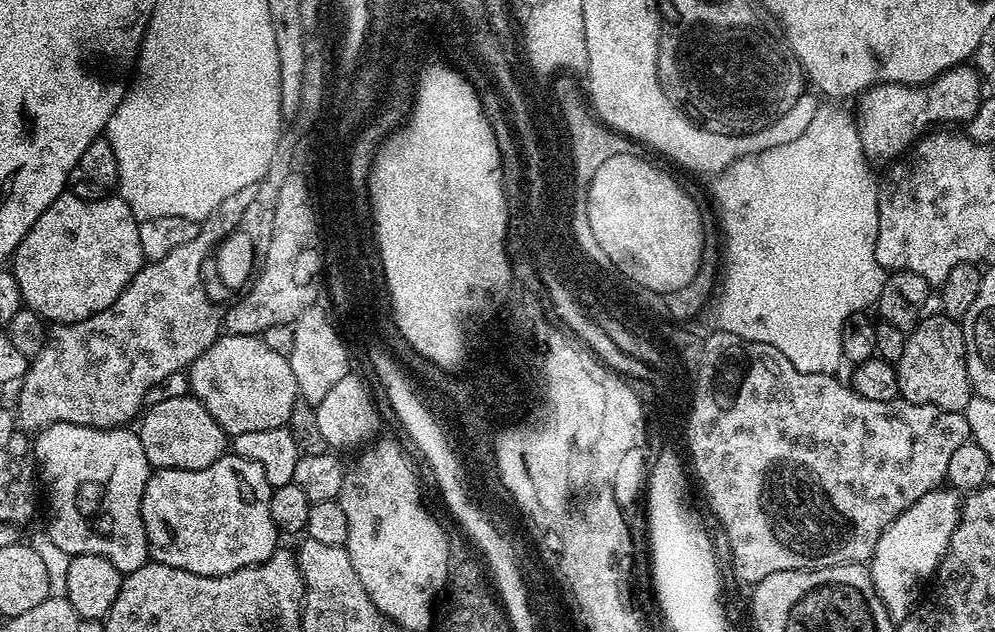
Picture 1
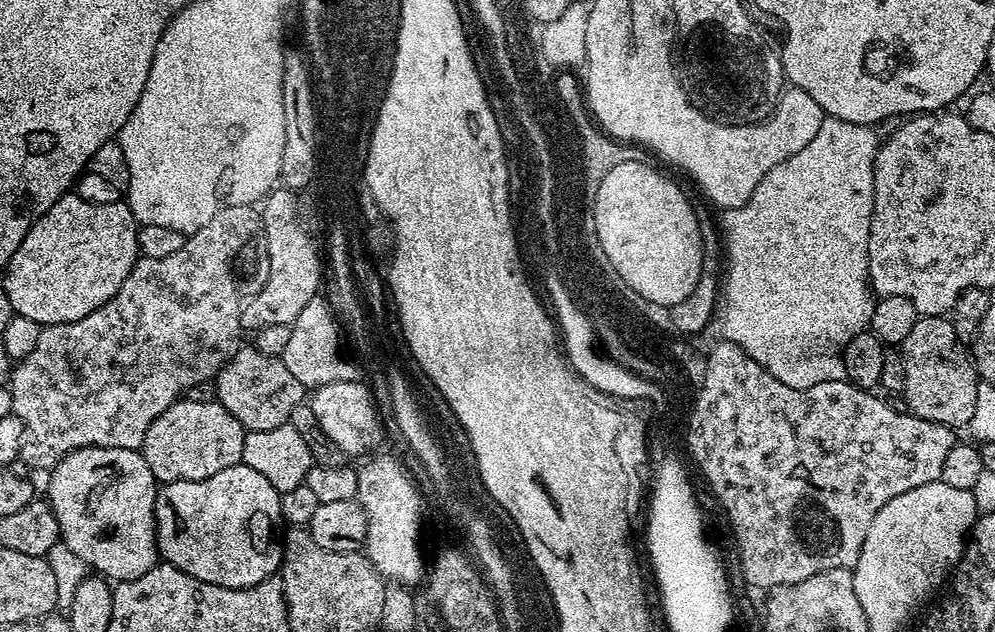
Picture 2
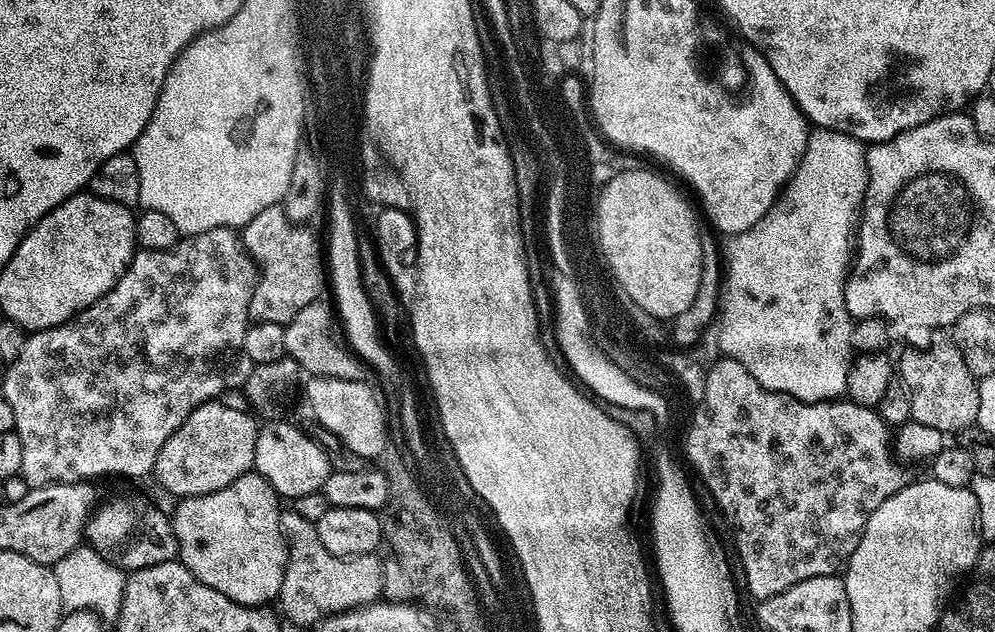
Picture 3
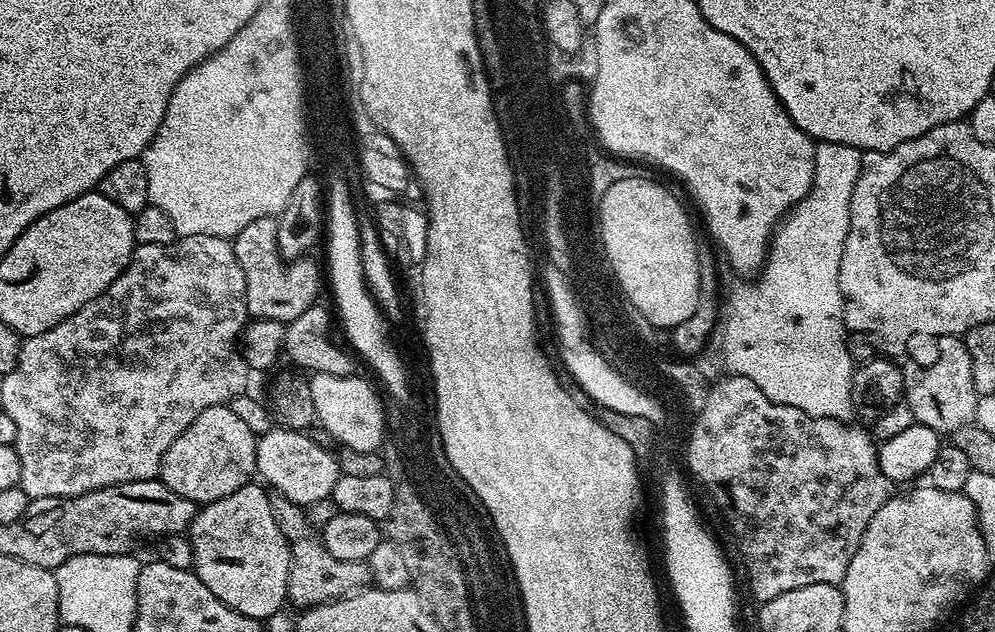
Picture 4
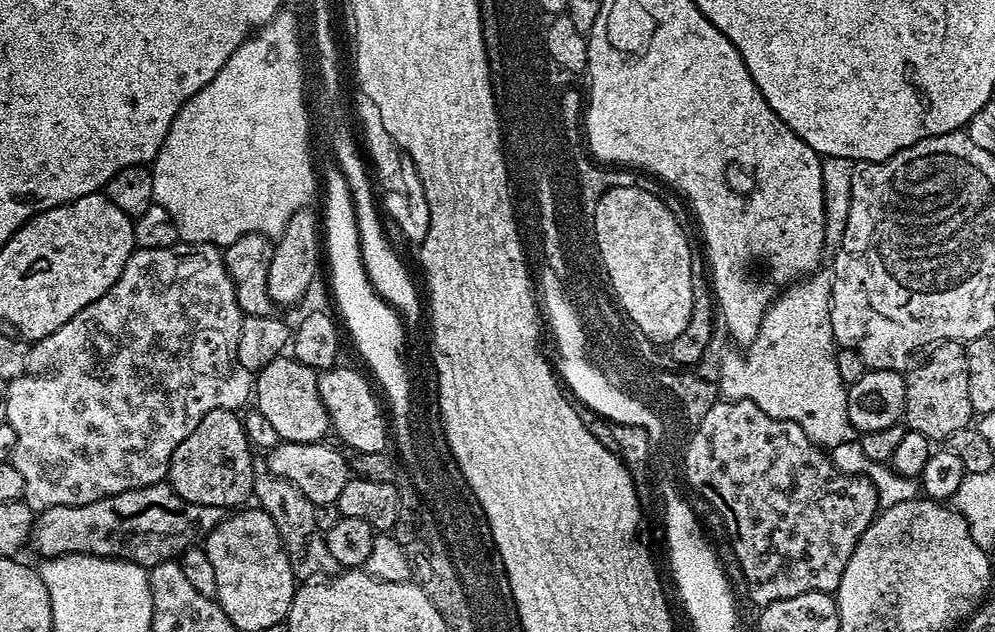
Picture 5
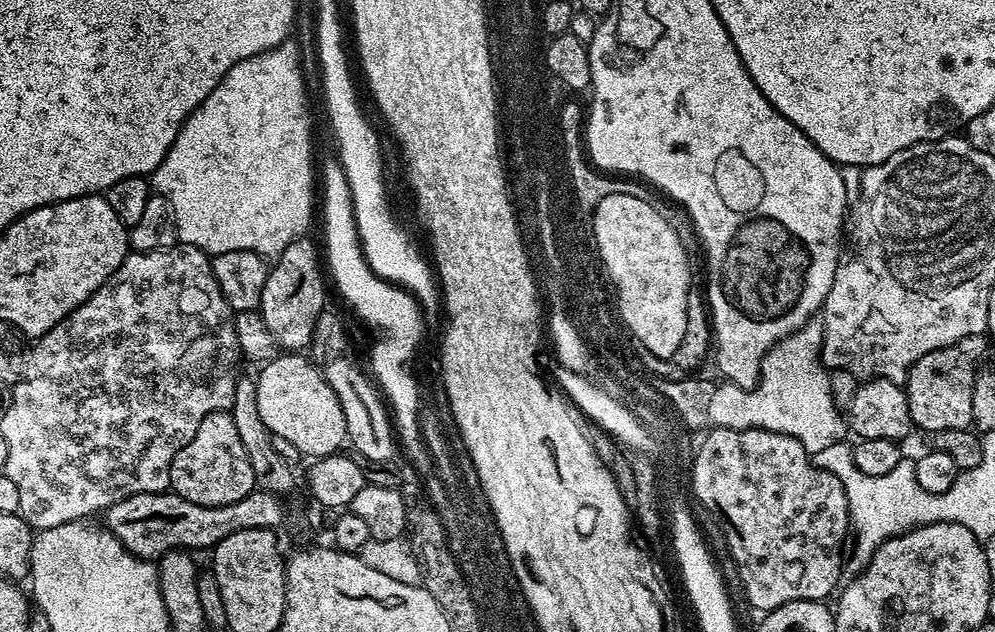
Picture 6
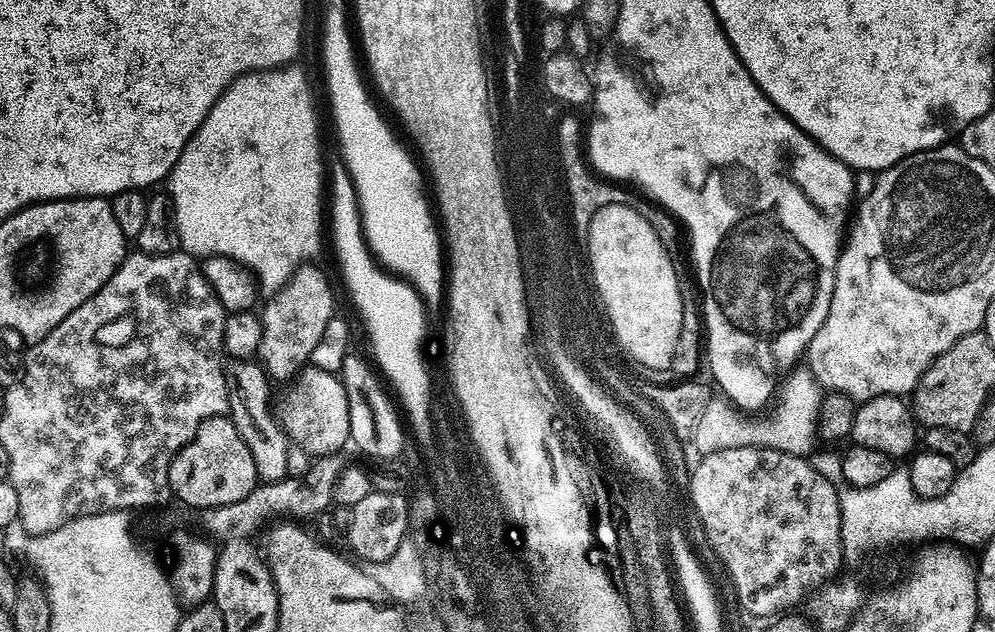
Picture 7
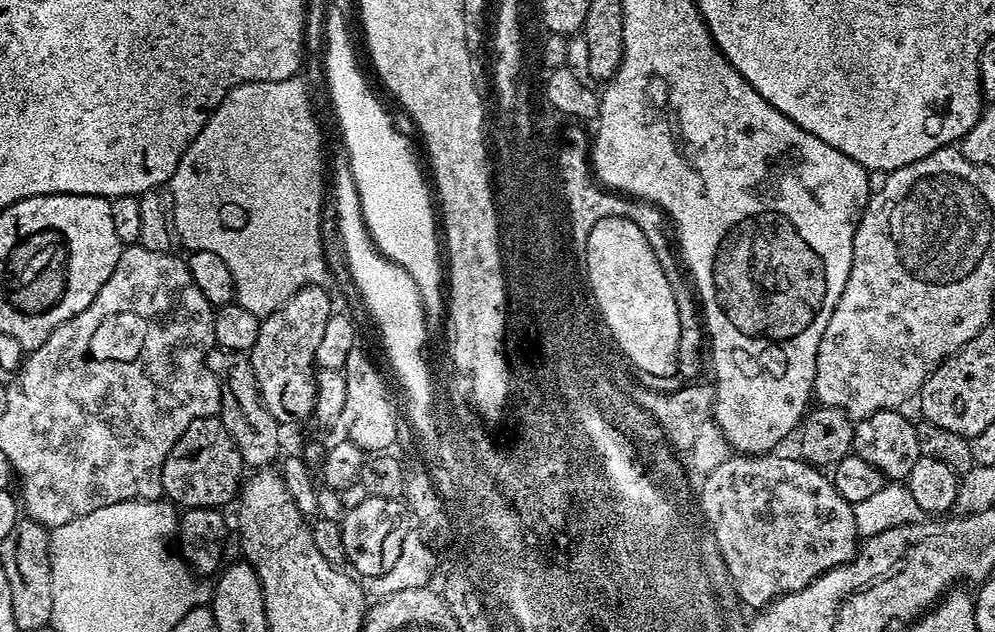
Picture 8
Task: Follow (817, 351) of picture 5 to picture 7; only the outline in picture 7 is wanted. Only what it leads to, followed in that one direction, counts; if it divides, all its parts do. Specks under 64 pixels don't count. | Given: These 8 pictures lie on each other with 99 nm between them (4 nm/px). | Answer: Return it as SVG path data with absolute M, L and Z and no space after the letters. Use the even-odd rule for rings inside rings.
M793 367L787 375L775 393L769 416L745 414L731 400L713 398L702 413L702 422L698 422L700 442L694 446L695 451L712 452L712 444L732 444L735 448L752 444L756 448L776 448L779 452L807 457L817 447L822 389L807 367Z

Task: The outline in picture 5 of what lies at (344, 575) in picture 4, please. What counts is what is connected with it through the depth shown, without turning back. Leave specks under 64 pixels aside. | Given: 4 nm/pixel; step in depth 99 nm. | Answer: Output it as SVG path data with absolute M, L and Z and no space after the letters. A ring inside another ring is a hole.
M261 470L252 477L252 496L255 503L274 518L274 526L278 526L278 534L297 581L308 582L337 571L336 560L327 549L325 533L318 530L318 522L314 522L316 505L310 502L310 498L306 498L306 494L302 494L302 490L298 490L298 486L286 482L286 478L278 474Z

